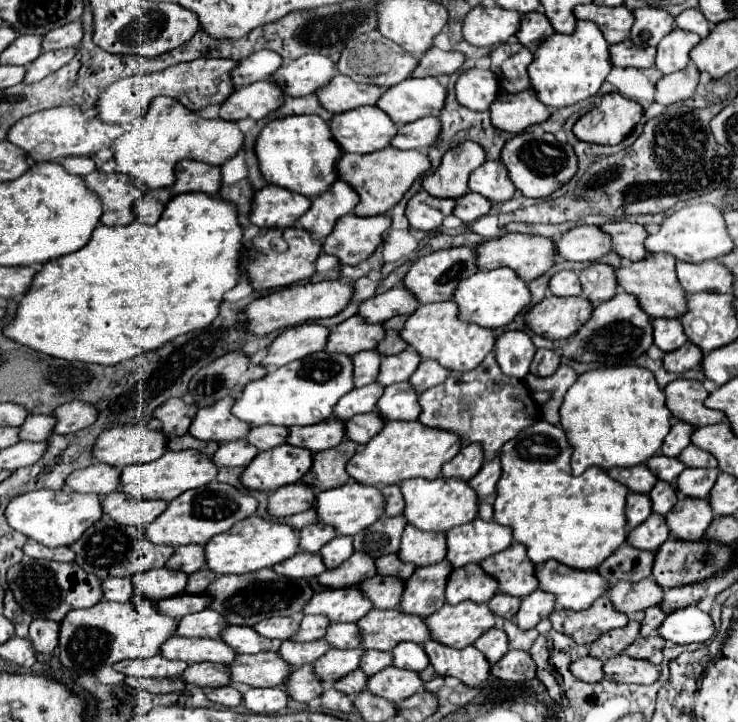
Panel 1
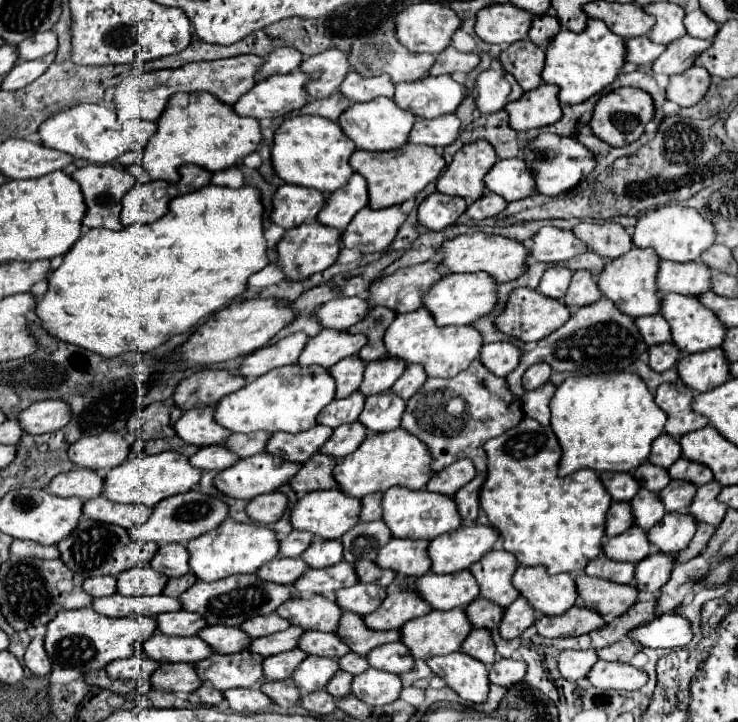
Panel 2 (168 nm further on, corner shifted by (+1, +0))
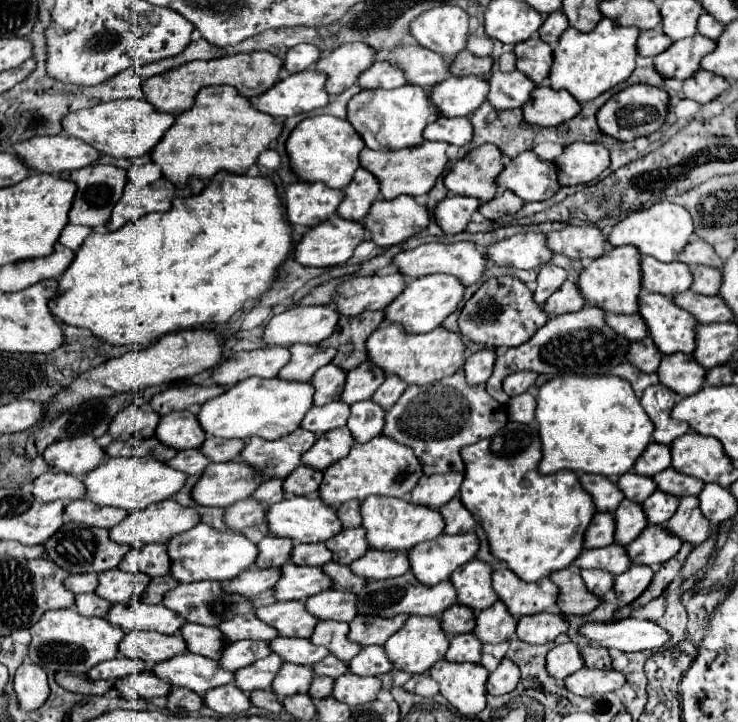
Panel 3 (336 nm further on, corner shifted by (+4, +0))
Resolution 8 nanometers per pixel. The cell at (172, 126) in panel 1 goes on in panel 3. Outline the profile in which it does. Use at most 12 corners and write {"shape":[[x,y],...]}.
{"shape":[[203,87],[151,159],[175,187],[247,173],[283,123]]}

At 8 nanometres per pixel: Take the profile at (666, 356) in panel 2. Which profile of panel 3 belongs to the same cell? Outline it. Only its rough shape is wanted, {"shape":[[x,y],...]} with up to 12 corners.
{"shape":[[647,337],[629,345],[629,363],[643,373],[659,367],[659,349]]}

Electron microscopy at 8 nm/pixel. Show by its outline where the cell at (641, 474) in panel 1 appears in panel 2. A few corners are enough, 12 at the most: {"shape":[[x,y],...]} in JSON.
{"shape":[[602,473],[614,501],[630,501],[640,489],[632,473]]}

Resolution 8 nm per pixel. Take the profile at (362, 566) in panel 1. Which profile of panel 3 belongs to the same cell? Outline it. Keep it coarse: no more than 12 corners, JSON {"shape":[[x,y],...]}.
{"shape":[[285,563],[273,591],[277,601],[303,601],[327,591],[319,567]]}

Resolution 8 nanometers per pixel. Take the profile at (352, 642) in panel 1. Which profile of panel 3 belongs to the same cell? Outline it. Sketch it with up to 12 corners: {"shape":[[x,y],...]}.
{"shape":[[275,637],[269,647],[285,663],[311,665],[329,651],[309,639]]}

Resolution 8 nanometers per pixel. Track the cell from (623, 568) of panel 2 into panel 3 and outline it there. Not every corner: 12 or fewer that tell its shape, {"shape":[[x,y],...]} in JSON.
{"shape":[[579,571],[585,587],[597,597],[613,589],[607,571]]}

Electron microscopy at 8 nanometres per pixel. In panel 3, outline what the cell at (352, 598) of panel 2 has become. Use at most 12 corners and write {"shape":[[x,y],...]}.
{"shape":[[311,595],[305,609],[319,621],[351,621],[355,595]]}

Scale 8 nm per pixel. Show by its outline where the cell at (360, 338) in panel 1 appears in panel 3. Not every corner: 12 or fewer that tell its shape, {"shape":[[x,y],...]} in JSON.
{"shape":[[291,345],[291,359],[277,373],[309,381],[335,355],[331,347]]}

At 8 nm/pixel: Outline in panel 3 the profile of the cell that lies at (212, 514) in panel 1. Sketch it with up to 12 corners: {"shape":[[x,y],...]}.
{"shape":[[173,499],[129,513],[109,529],[115,543],[167,543],[199,523]]}

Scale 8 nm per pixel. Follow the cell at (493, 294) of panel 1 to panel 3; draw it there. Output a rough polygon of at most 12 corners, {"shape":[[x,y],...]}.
{"shape":[[453,275],[407,283],[383,309],[405,333],[429,333],[463,299]]}

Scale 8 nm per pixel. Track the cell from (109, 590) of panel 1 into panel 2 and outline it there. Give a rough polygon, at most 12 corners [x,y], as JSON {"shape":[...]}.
{"shape":[[116,577],[86,579],[86,591],[92,597],[116,593]]}

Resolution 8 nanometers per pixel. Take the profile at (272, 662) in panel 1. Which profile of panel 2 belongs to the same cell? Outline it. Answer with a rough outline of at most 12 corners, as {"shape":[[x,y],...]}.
{"shape":[[214,653],[196,665],[216,689],[264,685],[262,655]]}

